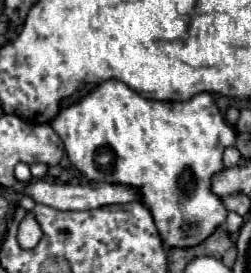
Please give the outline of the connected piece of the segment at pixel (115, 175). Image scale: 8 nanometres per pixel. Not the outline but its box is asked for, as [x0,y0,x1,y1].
[51,80,235,248]

